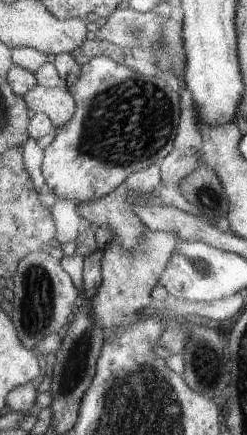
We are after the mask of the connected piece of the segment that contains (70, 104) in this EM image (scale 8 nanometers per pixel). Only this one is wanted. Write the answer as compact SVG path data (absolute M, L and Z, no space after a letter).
M36 85L22 97L25 107L41 112L50 119L53 127L64 125L74 113L74 99L66 87L48 88Z

